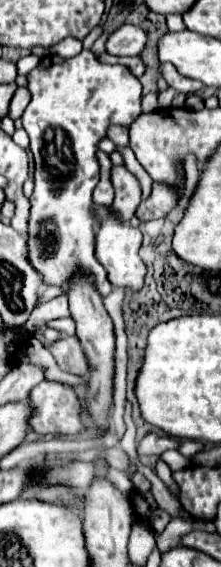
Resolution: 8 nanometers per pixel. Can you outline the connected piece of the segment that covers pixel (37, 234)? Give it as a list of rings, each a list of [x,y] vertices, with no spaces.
[[[82,49],[76,57],[72,59],[60,59],[58,55],[50,55],[50,57],[44,57],[40,61],[40,65],[36,69],[32,69],[28,73],[28,91],[32,95],[24,115],[22,115],[22,123],[24,123],[24,129],[30,137],[30,151],[34,155],[34,161],[36,161],[36,171],[34,171],[34,191],[32,191],[32,197],[30,197],[30,221],[28,221],[28,261],[32,263],[32,267],[42,275],[44,283],[46,285],[56,285],[56,287],[62,287],[64,291],[68,291],[68,285],[72,281],[72,277],[78,273],[78,271],[84,271],[88,275],[94,277],[94,283],[96,283],[96,289],[102,297],[106,297],[112,290],[112,285],[108,281],[107,273],[104,271],[104,267],[98,263],[98,259],[94,257],[94,247],[96,247],[96,229],[100,227],[100,219],[96,217],[94,213],[94,203],[92,203],[92,191],[94,187],[98,185],[98,161],[96,161],[96,143],[106,135],[106,127],[116,123],[116,125],[126,125],[130,127],[130,123],[140,115],[140,99],[142,99],[142,85],[136,77],[132,77],[132,73],[128,73],[128,69],[124,65],[104,65],[100,63],[92,51],[88,49]]]

